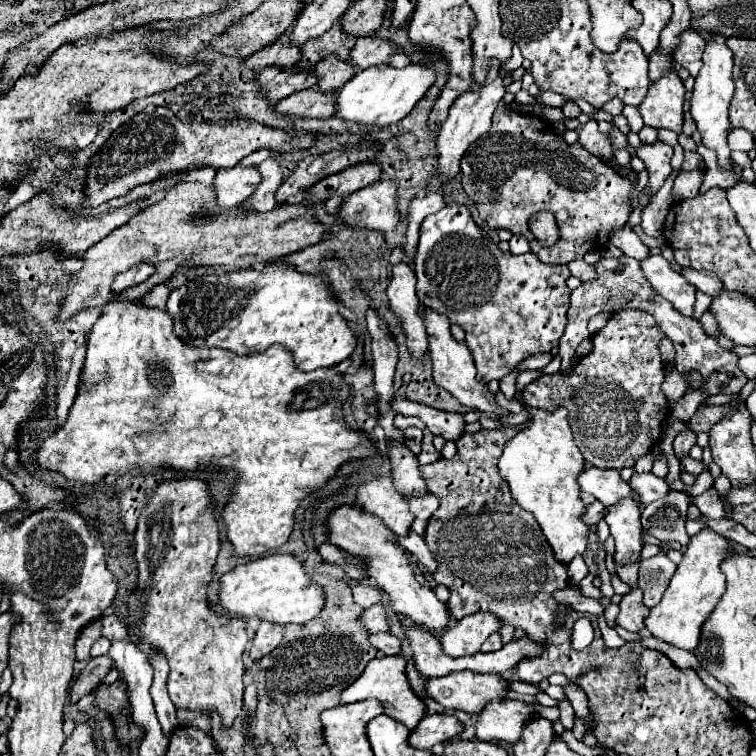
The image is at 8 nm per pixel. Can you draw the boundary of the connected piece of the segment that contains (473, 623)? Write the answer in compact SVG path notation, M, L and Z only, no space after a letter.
M474 613L450 625L442 635L442 647L450 657L474 655L480 645L496 631L500 631L502 621L492 613Z

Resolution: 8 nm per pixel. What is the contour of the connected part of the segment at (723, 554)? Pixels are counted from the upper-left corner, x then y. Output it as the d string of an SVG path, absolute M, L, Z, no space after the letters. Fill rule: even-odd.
M710 527L702 529L700 533L690 537L690 543L682 555L682 561L676 567L674 577L670 579L670 585L662 597L662 601L650 611L650 615L644 619L646 627L652 631L654 637L686 651L694 651L700 639L700 627L710 617L710 611L714 611L714 603L718 603L718 597L722 597L726 589L724 573L720 573L720 563L734 551L734 547L728 543L726 537L718 535Z

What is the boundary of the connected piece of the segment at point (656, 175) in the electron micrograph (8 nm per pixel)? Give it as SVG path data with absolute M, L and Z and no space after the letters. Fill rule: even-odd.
M662 143L642 145L636 155L644 161L646 171L648 171L648 185L646 185L644 191L646 191L648 197L654 197L656 191L664 185L664 181L672 173L672 167L670 167L672 147L670 145L662 145Z

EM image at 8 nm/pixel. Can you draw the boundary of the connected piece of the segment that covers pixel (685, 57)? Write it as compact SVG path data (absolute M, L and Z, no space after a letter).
M690 29L690 31L686 31L686 35L682 35L678 53L674 53L674 61L678 65L682 65L684 69L688 69L692 77L696 77L700 67L702 67L702 51L704 51L704 47L706 47L704 37Z

